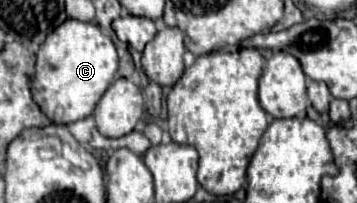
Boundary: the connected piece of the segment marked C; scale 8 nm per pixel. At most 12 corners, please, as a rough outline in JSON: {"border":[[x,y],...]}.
{"border":[[66,19],[30,91],[52,123],[92,115],[116,79],[112,39]]}

